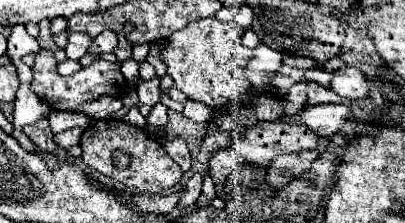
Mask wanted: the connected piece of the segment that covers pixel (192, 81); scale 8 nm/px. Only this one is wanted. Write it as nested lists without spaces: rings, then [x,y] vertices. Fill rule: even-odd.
[[[215,17],[193,21],[187,29],[177,31],[161,51],[161,59],[167,65],[167,75],[173,79],[173,87],[185,93],[187,99],[201,101],[211,109],[227,107],[229,111],[235,111],[243,107],[247,103],[245,97],[253,93],[253,87],[245,77],[253,49],[241,43],[243,33],[245,31],[241,27],[221,23]]]

